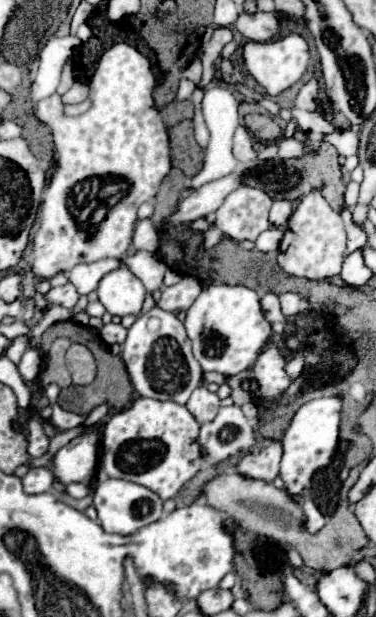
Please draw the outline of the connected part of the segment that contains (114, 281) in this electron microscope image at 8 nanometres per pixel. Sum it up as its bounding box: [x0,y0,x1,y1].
[97,266,147,318]

